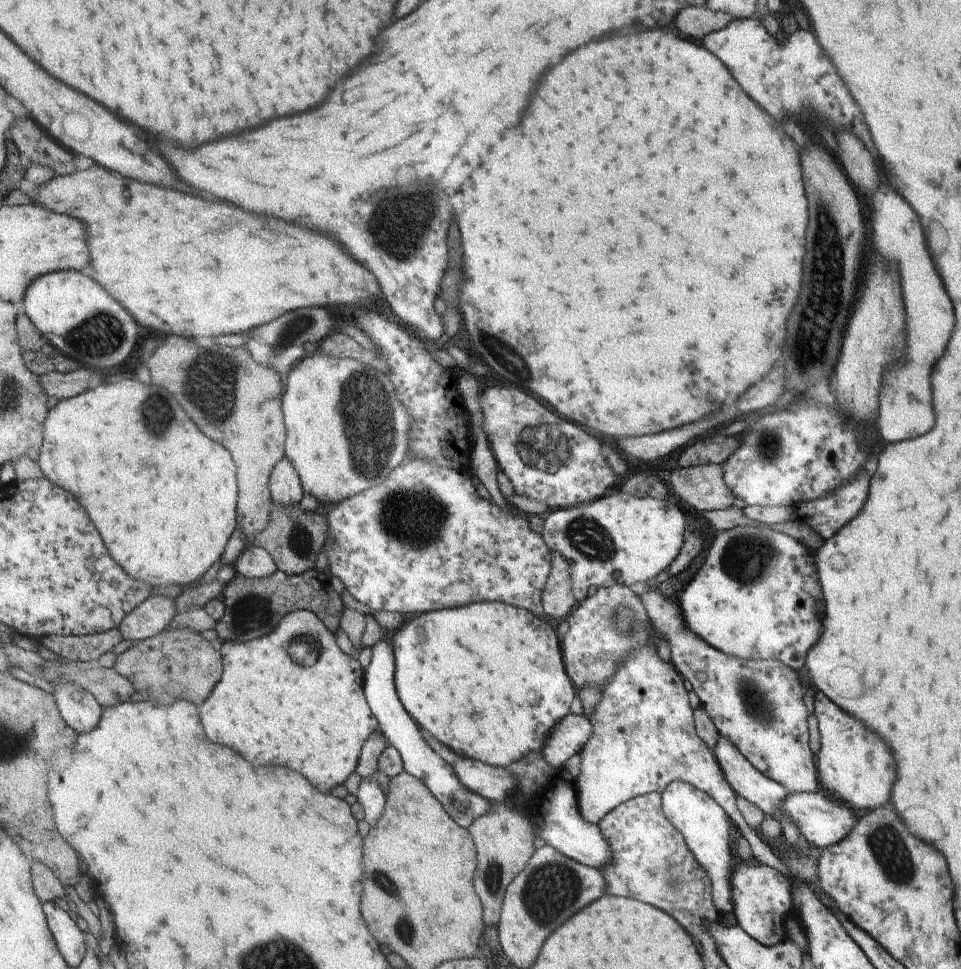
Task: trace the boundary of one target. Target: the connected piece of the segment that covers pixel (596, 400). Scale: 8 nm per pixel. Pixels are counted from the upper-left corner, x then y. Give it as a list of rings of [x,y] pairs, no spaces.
[[[663,28],[659,30],[645,30],[635,36],[611,36],[593,44],[587,44],[585,48],[579,48],[577,52],[571,52],[549,76],[545,76],[545,84],[541,84],[541,92],[537,92],[537,100],[533,100],[533,108],[529,108],[529,116],[525,116],[523,126],[519,130],[519,144],[515,150],[515,140],[501,140],[501,146],[493,148],[493,156],[477,168],[477,176],[465,184],[465,196],[461,196],[461,208],[459,208],[459,226],[463,232],[463,252],[465,252],[465,274],[467,282],[463,286],[461,296],[461,308],[467,320],[469,334],[475,342],[475,350],[479,352],[495,372],[499,372],[509,382],[517,384],[519,388],[531,390],[541,396],[547,404],[553,404],[561,416],[569,420],[577,420],[579,424],[587,424],[589,428],[613,436],[613,438],[642,437],[645,434],[656,435],[665,431],[687,427],[691,423],[699,423],[709,414],[721,410],[723,406],[729,408],[735,404],[737,396],[745,392],[745,388],[759,382],[763,376],[769,374],[771,364],[779,358],[784,338],[784,321],[793,307],[793,303],[799,296],[799,280],[801,279],[801,258],[803,257],[803,236],[807,225],[807,200],[805,200],[804,186],[801,184],[801,169],[799,152],[795,150],[793,142],[783,134],[781,124],[777,124],[765,110],[761,110],[737,81],[729,74],[720,60],[717,60],[708,49],[699,44],[675,36],[673,32],[667,32]]]

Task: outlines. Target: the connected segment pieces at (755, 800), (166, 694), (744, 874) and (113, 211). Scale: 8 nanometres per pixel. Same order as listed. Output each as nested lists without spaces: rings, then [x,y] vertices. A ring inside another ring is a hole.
[[[718,734],[716,737],[713,756],[716,756],[717,764],[721,765],[725,780],[728,781],[729,784],[732,784],[733,792],[736,792],[738,796],[748,800],[751,804],[756,805],[757,808],[761,809],[761,812],[764,812],[765,816],[777,819],[780,822],[780,828],[782,830],[781,836],[783,839],[788,844],[797,846],[795,840],[799,838],[799,831],[793,826],[792,821],[778,809],[778,804],[784,799],[784,796],[789,793],[788,790],[784,786],[768,779],[764,773],[760,773],[756,768],[753,768],[753,765],[749,764],[747,758],[723,735]]]
[[[177,628],[162,631],[156,637],[139,641],[129,650],[121,653],[116,660],[115,670],[128,678],[139,692],[150,689],[152,692],[145,699],[157,703],[173,704],[175,700],[189,701],[201,706],[211,695],[213,689],[220,683],[224,676],[224,660],[218,644],[201,638],[197,631],[187,628]]]
[[[755,858],[739,861],[730,885],[733,900],[733,914],[736,924],[753,940],[766,947],[783,942],[787,938],[785,920],[791,913],[791,888],[787,878],[779,871],[760,863]]]
[[[101,165],[92,166],[84,171],[75,171],[70,175],[57,175],[45,184],[35,187],[31,197],[34,202],[47,210],[56,212],[60,215],[67,215],[80,220],[88,234],[88,247],[90,250],[91,267],[94,269],[93,279],[95,279],[105,290],[110,292],[115,300],[118,300],[131,313],[131,316],[145,328],[155,328],[161,334],[175,335],[187,339],[205,339],[211,336],[221,336],[224,334],[241,334],[257,328],[258,326],[273,322],[281,314],[295,309],[307,307],[325,306],[361,306],[361,302],[367,303],[370,300],[384,298],[381,285],[376,276],[364,264],[355,260],[354,256],[337,243],[329,235],[315,232],[308,228],[293,228],[293,224],[277,220],[277,218],[267,218],[259,214],[245,212],[241,208],[235,208],[227,202],[205,202],[203,198],[195,198],[189,194],[175,189],[166,189],[151,183],[136,181],[121,173],[103,168]]]

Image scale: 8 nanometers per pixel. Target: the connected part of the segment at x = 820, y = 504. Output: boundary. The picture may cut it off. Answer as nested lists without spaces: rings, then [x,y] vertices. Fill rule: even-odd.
[[[861,469],[852,479],[814,501],[793,505],[794,515],[823,540],[831,538],[861,510],[868,493],[870,476]]]

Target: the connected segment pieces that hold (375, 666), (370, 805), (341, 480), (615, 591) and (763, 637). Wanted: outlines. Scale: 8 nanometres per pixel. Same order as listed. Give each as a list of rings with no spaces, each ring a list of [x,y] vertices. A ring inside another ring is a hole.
[[[381,639],[371,647],[373,654],[371,664],[366,668],[365,694],[381,725],[381,731],[389,744],[400,752],[406,771],[423,781],[441,801],[449,815],[463,828],[468,829],[477,819],[494,811],[492,801],[467,787],[457,776],[454,766],[445,762],[423,739],[420,725],[417,726],[418,722],[404,707],[396,687],[397,663],[393,645]]]
[[[376,774],[362,779],[356,798],[364,809],[366,822],[374,829],[380,823],[387,804],[387,794]]]
[[[321,350],[315,353],[312,357],[303,359],[300,364],[295,367],[289,374],[285,383],[284,392],[284,418],[287,424],[288,440],[286,443],[286,457],[293,463],[297,469],[304,491],[307,494],[313,495],[319,504],[323,506],[333,506],[341,501],[347,500],[352,496],[359,495],[373,486],[379,486],[381,482],[387,480],[387,476],[405,462],[405,458],[410,458],[410,430],[412,427],[412,414],[405,408],[401,402],[394,382],[389,378],[387,373],[375,372],[375,368],[369,367],[361,361],[357,362],[352,359],[338,359],[326,355]]]
[[[625,585],[602,586],[567,617],[569,630],[561,637],[561,643],[564,663],[578,694],[587,685],[598,685],[603,691],[632,656],[632,651],[639,651],[650,638],[654,639],[655,630],[648,608],[638,595]]]
[[[745,525],[727,529],[715,536],[679,606],[688,627],[713,648],[740,659],[778,660],[798,675],[800,668],[804,667],[807,651],[820,635],[821,618],[817,615],[817,608],[824,606],[824,600],[812,550],[776,528]]]

